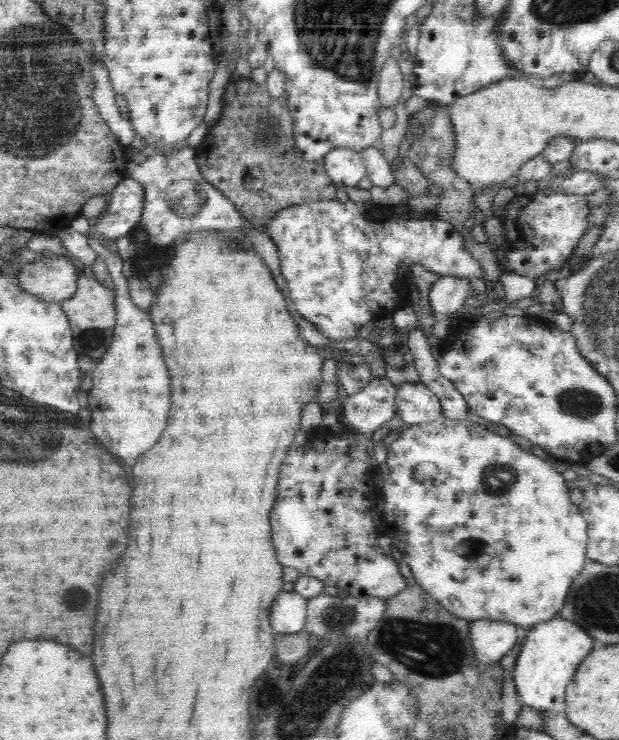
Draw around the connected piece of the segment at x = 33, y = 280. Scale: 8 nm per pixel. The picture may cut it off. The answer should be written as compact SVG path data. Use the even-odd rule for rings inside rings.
M69 255L58 258L23 262L17 274L19 287L28 294L48 302L61 303L76 292L77 278L82 274L82 265Z

